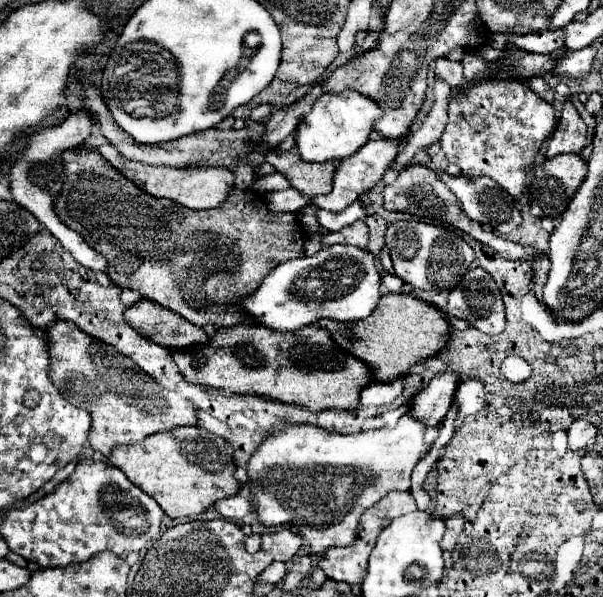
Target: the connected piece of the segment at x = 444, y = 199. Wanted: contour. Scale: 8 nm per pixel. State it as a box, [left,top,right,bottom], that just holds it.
[384,165,550,299]

